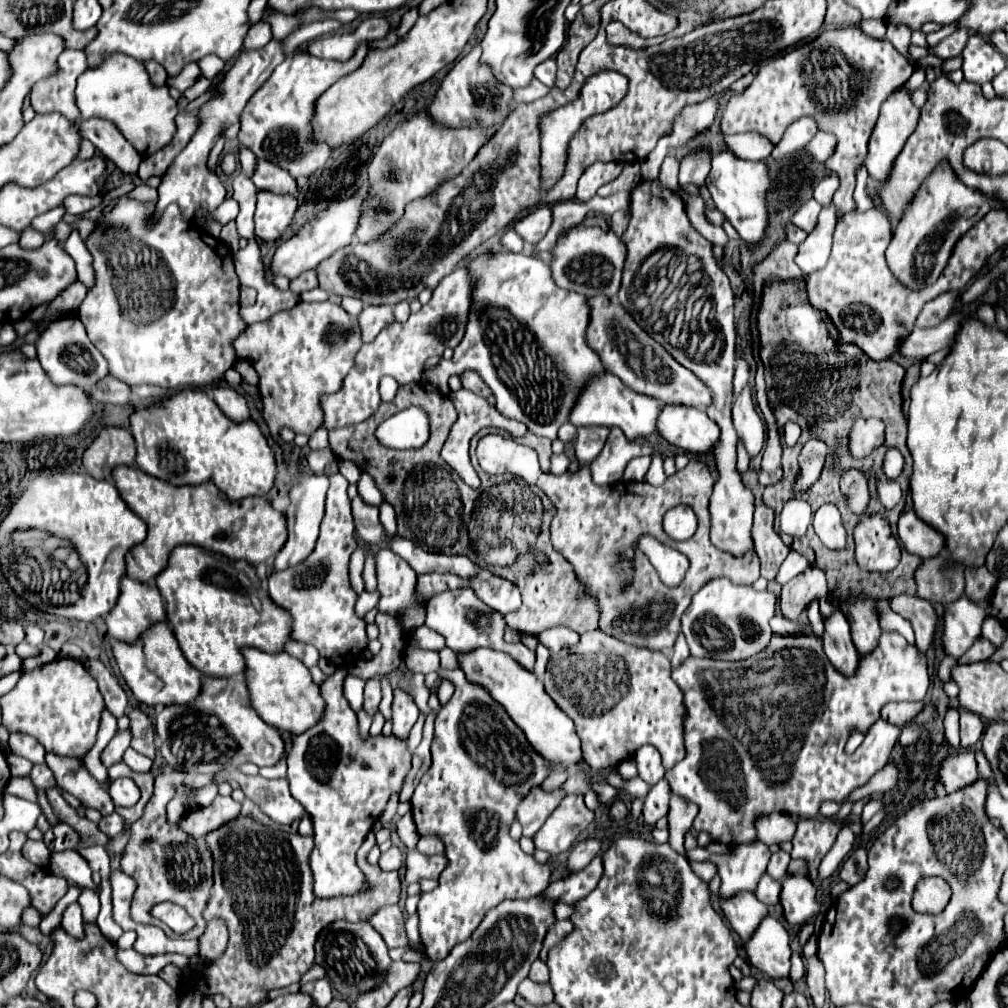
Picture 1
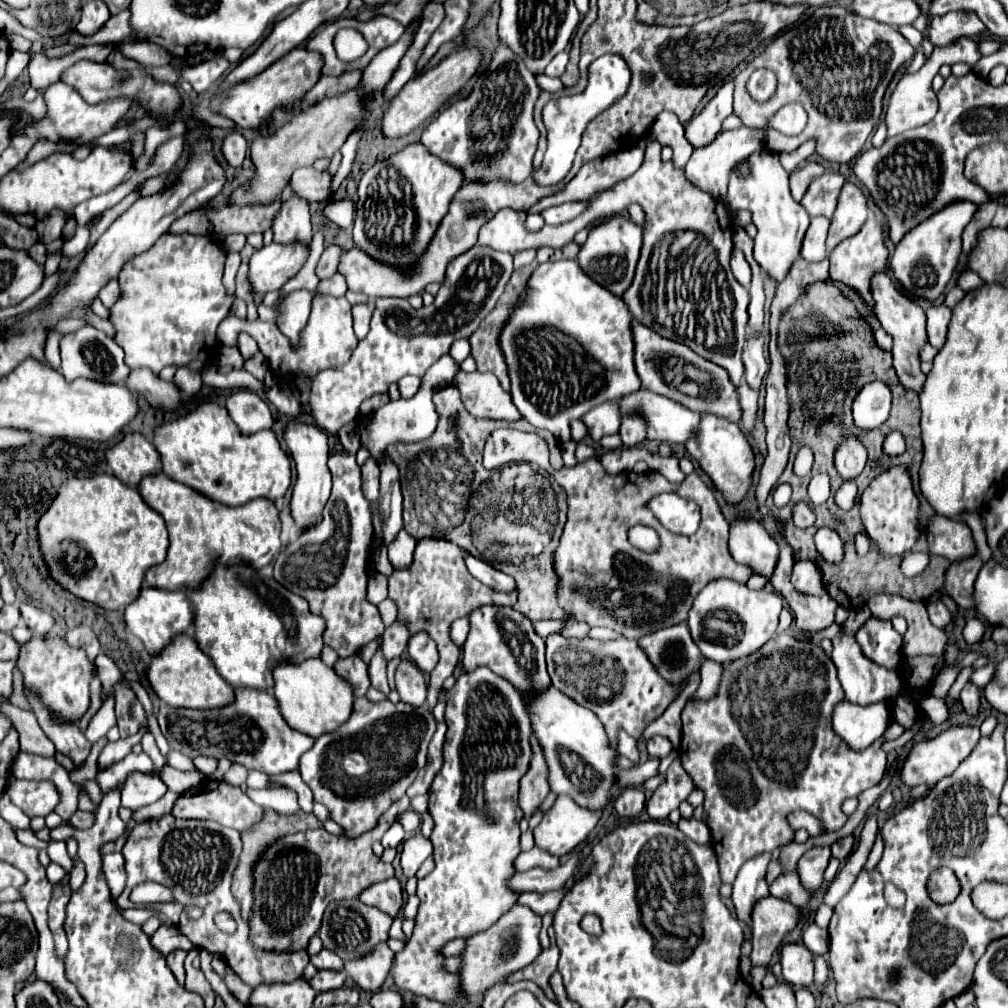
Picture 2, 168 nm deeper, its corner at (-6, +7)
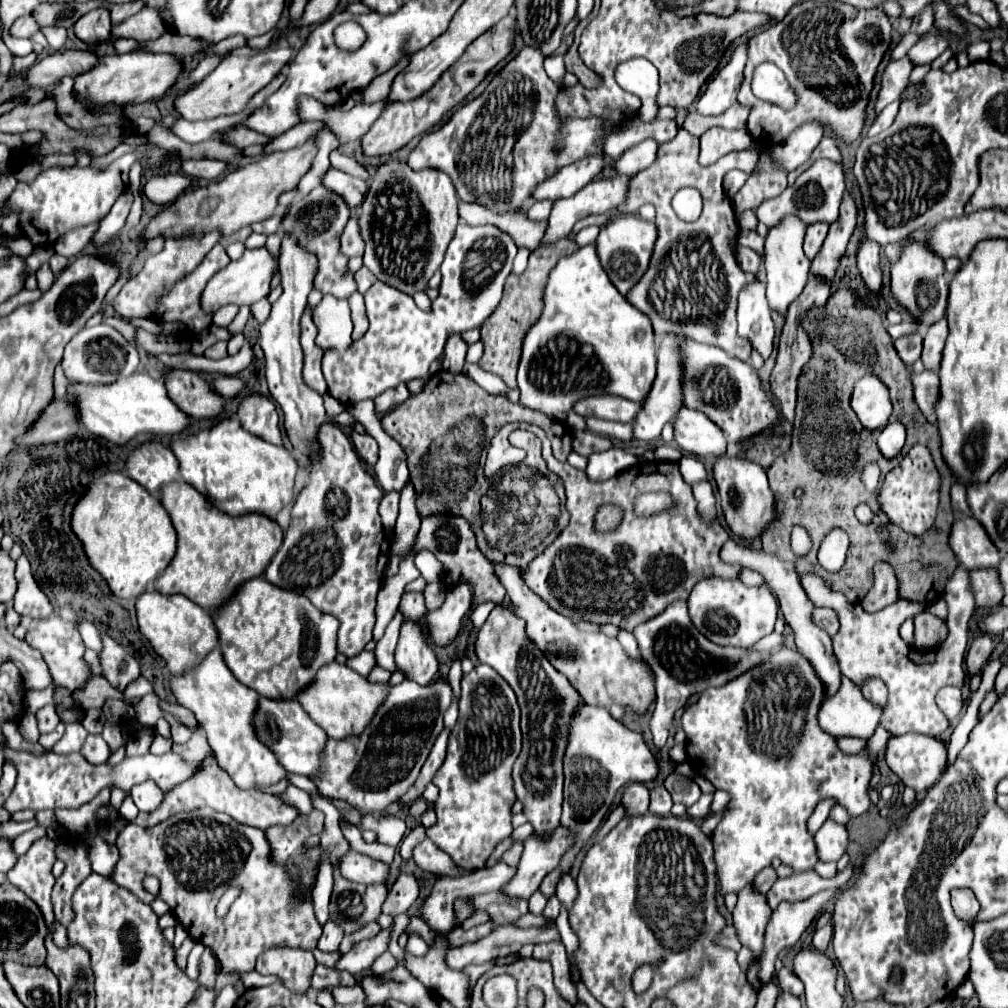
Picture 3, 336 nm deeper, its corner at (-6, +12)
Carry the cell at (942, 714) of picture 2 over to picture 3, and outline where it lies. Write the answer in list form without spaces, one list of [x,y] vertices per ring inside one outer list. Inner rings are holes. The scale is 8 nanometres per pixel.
[[[944,688],[940,690],[940,694],[936,696],[936,702],[940,708],[944,708],[946,716],[950,722],[956,722],[962,708],[964,708],[964,700],[962,700],[962,692],[958,688]]]

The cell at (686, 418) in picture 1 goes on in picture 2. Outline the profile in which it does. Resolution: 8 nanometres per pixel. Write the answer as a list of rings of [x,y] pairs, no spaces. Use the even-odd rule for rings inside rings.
[[[700,415],[700,423],[696,433],[684,443],[686,451],[690,453],[692,459],[700,463],[704,473],[714,481],[714,485],[722,491],[722,495],[730,503],[742,501],[746,495],[750,481],[752,481],[752,471],[754,471],[754,453],[752,447],[746,441],[746,435],[738,427],[738,423],[730,423],[726,419],[718,419],[716,415]]]

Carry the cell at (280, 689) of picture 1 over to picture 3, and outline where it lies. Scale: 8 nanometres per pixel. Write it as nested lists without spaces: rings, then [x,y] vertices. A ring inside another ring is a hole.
[[[332,662],[320,670],[316,682],[308,690],[298,694],[298,702],[308,710],[314,722],[318,722],[334,740],[344,740],[350,736],[360,736],[364,728],[372,722],[378,708],[388,696],[388,684],[372,684],[368,678],[360,676],[346,664]]]

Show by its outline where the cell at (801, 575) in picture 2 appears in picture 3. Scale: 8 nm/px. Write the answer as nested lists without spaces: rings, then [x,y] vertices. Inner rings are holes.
[[[958,564],[941,595],[948,609],[945,620],[948,636],[941,646],[932,650],[930,658],[924,658],[922,652],[916,652],[912,646],[904,644],[898,636],[898,628],[904,622],[904,618],[912,618],[923,611],[922,603],[896,600],[884,610],[868,614],[860,604],[848,604],[842,592],[828,590],[818,578],[804,576],[802,586],[808,598],[812,598],[816,606],[834,608],[840,616],[840,632],[836,634],[836,638],[832,638],[832,642],[842,674],[850,678],[856,686],[862,686],[864,680],[868,678],[880,678],[888,686],[890,696],[888,696],[888,706],[882,712],[880,726],[884,726],[892,736],[908,732],[940,736],[950,726],[950,722],[934,700],[936,692],[944,686],[962,688],[968,680],[968,670],[964,668],[964,654],[968,648],[968,622],[976,610],[968,570]]]

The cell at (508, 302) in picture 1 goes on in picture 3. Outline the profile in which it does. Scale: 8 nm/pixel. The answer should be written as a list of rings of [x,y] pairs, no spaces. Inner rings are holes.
[[[596,244],[562,258],[550,272],[540,320],[524,338],[518,368],[520,404],[566,422],[572,402],[592,394],[616,394],[644,402],[656,378],[652,322],[634,308],[600,266]]]

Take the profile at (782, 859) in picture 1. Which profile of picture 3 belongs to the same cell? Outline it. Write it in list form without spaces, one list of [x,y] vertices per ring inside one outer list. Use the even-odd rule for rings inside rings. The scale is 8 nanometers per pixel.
[[[768,866],[768,868],[764,868],[764,870],[754,878],[752,886],[754,886],[758,892],[766,894],[766,892],[772,888],[772,884],[774,884],[774,882],[776,882],[776,872],[774,872],[774,868],[772,868],[772,866]]]

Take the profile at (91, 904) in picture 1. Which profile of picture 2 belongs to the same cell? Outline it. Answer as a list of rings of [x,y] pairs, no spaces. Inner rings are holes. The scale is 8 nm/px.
[[[52,841],[50,847],[46,849],[46,853],[48,853],[50,861],[58,863],[66,873],[72,873],[72,869],[74,869],[74,859],[68,855],[64,841]]]

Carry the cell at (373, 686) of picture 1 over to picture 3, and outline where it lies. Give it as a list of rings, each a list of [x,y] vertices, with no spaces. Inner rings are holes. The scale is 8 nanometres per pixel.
[[[406,592],[402,596],[402,602],[400,602],[400,612],[404,614],[404,620],[406,618],[422,618],[426,614],[426,604],[424,604],[424,594],[422,592]]]

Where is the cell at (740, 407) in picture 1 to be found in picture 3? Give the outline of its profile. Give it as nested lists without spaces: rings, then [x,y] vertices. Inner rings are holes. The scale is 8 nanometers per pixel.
[[[746,274],[746,286],[738,296],[738,334],[748,336],[752,346],[768,358],[774,342],[774,322],[764,294],[766,280],[758,274]]]

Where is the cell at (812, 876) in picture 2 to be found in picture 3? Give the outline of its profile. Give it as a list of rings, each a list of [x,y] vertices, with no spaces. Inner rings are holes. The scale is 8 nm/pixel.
[[[828,818],[822,828],[814,834],[816,838],[816,846],[818,846],[818,856],[822,862],[834,860],[834,858],[842,858],[842,854],[848,848],[848,830],[844,824],[834,822],[832,818]]]

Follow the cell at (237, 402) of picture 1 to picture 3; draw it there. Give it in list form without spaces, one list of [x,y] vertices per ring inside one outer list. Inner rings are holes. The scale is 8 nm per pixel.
[[[248,394],[238,408],[238,418],[244,430],[252,432],[254,436],[276,446],[284,444],[278,428],[278,412],[268,398],[260,394]]]

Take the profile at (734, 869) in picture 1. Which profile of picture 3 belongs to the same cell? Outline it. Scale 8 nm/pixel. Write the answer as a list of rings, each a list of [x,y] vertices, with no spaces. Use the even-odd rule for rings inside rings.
[[[746,886],[738,894],[738,904],[732,912],[734,928],[738,934],[738,940],[742,946],[752,950],[752,964],[746,972],[748,982],[758,992],[760,990],[760,978],[758,978],[758,960],[764,954],[764,932],[770,920],[770,906],[766,902],[766,896],[756,892],[752,886]]]

